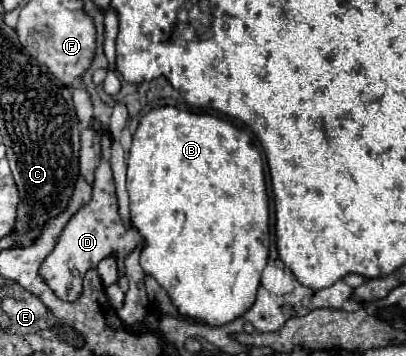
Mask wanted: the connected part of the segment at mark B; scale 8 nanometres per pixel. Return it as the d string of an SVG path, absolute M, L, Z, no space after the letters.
M157 107L145 113L139 121L139 127L133 135L133 143L129 149L129 161L127 161L127 191L131 199L131 223L145 239L145 247L141 251L141 267L147 275L155 277L155 281L169 293L173 305L183 313L193 317L195 321L221 327L225 323L231 323L235 317L243 315L251 303L255 301L255 293L261 281L261 271L267 265L269 255L269 199L265 191L265 175L263 175L263 161L259 151L255 149L251 137L235 127L231 121L221 119L217 115L207 113L193 113L183 111L177 107Z

